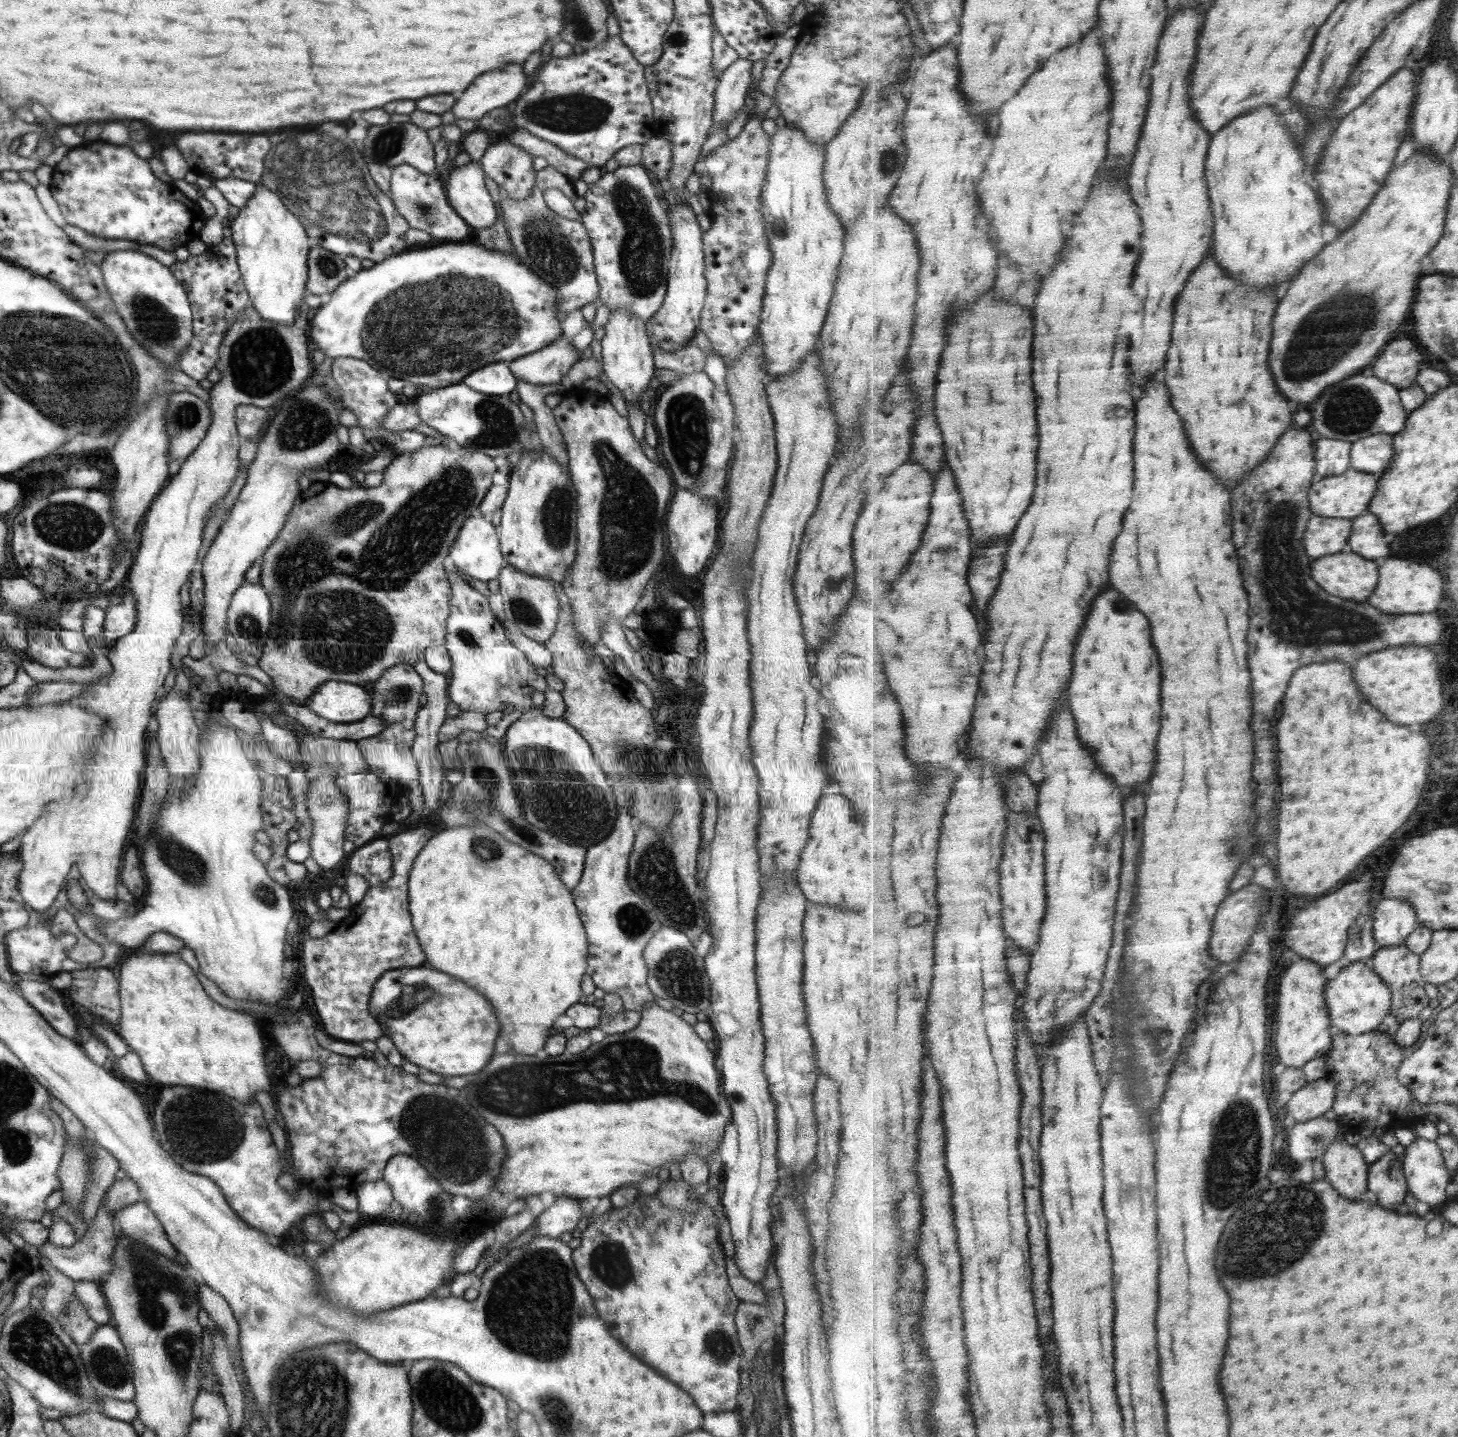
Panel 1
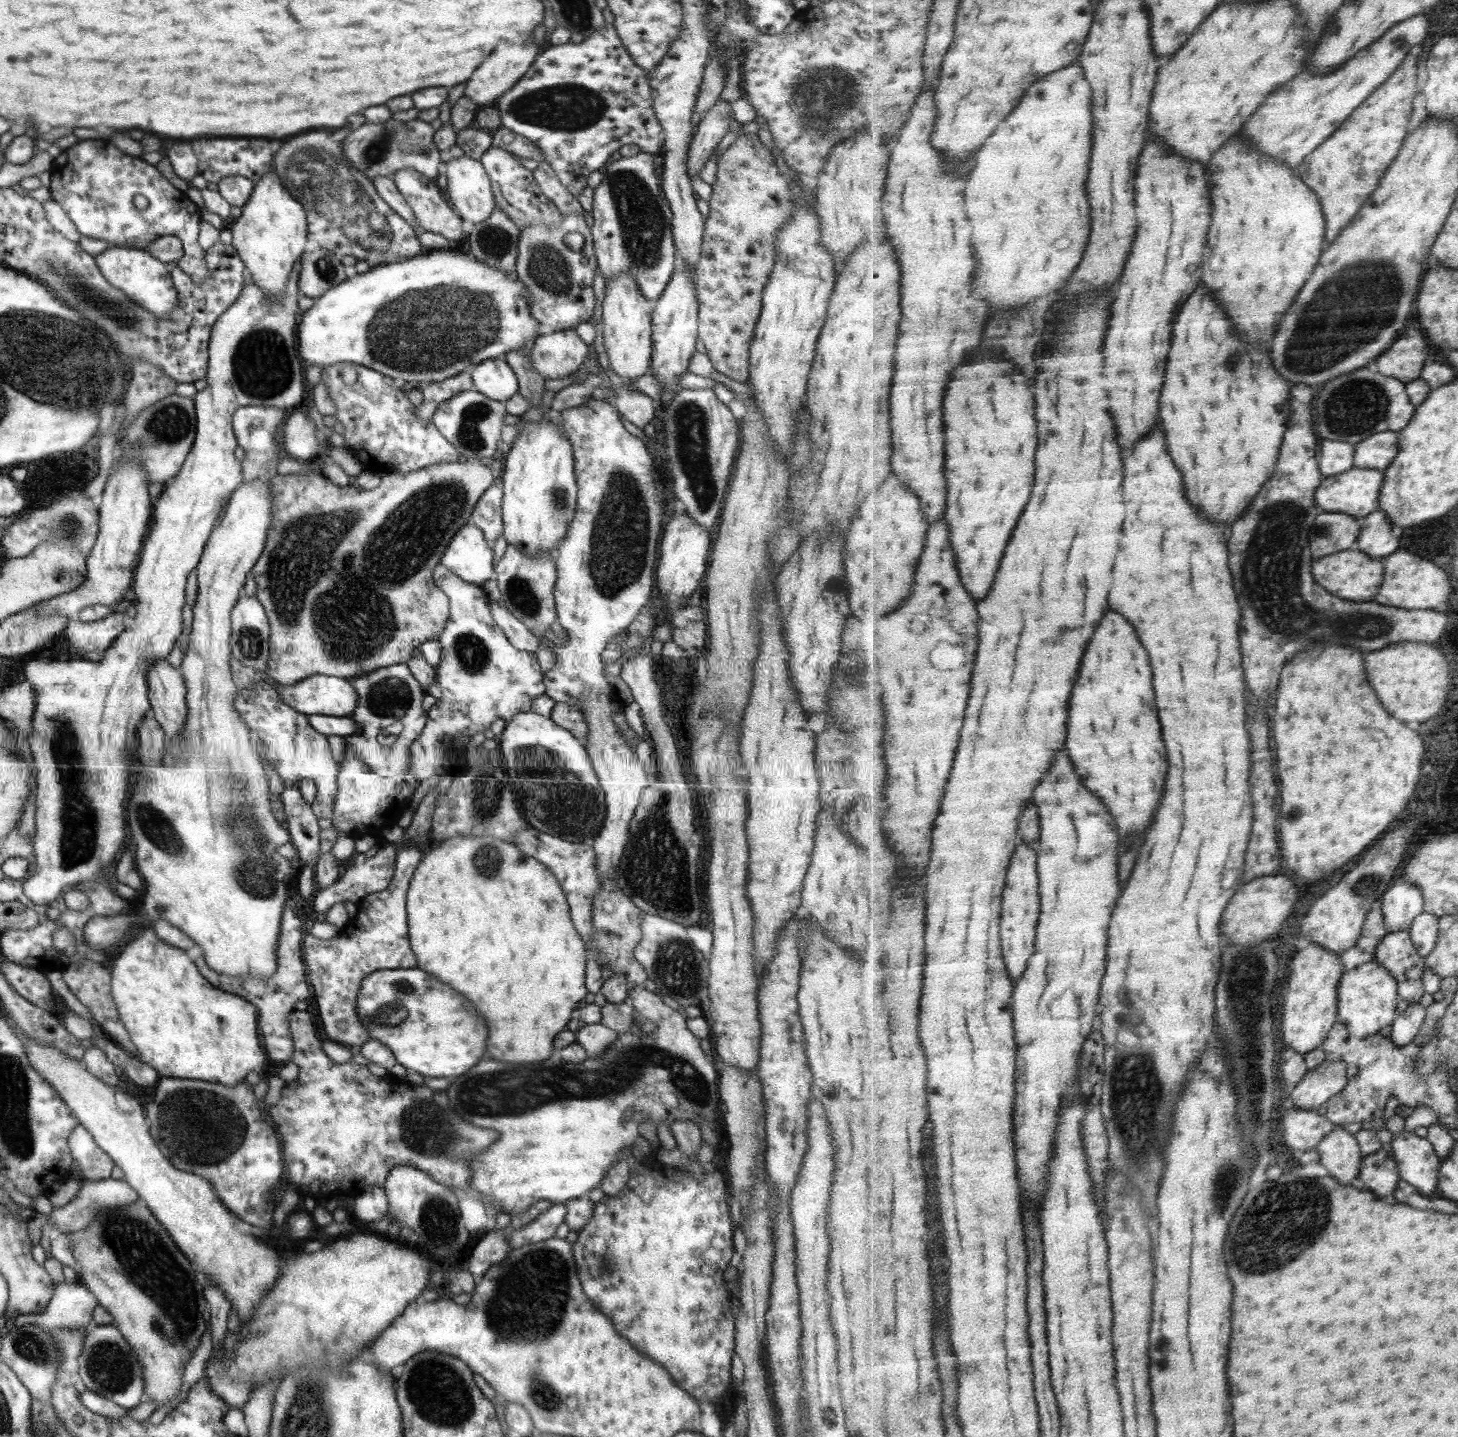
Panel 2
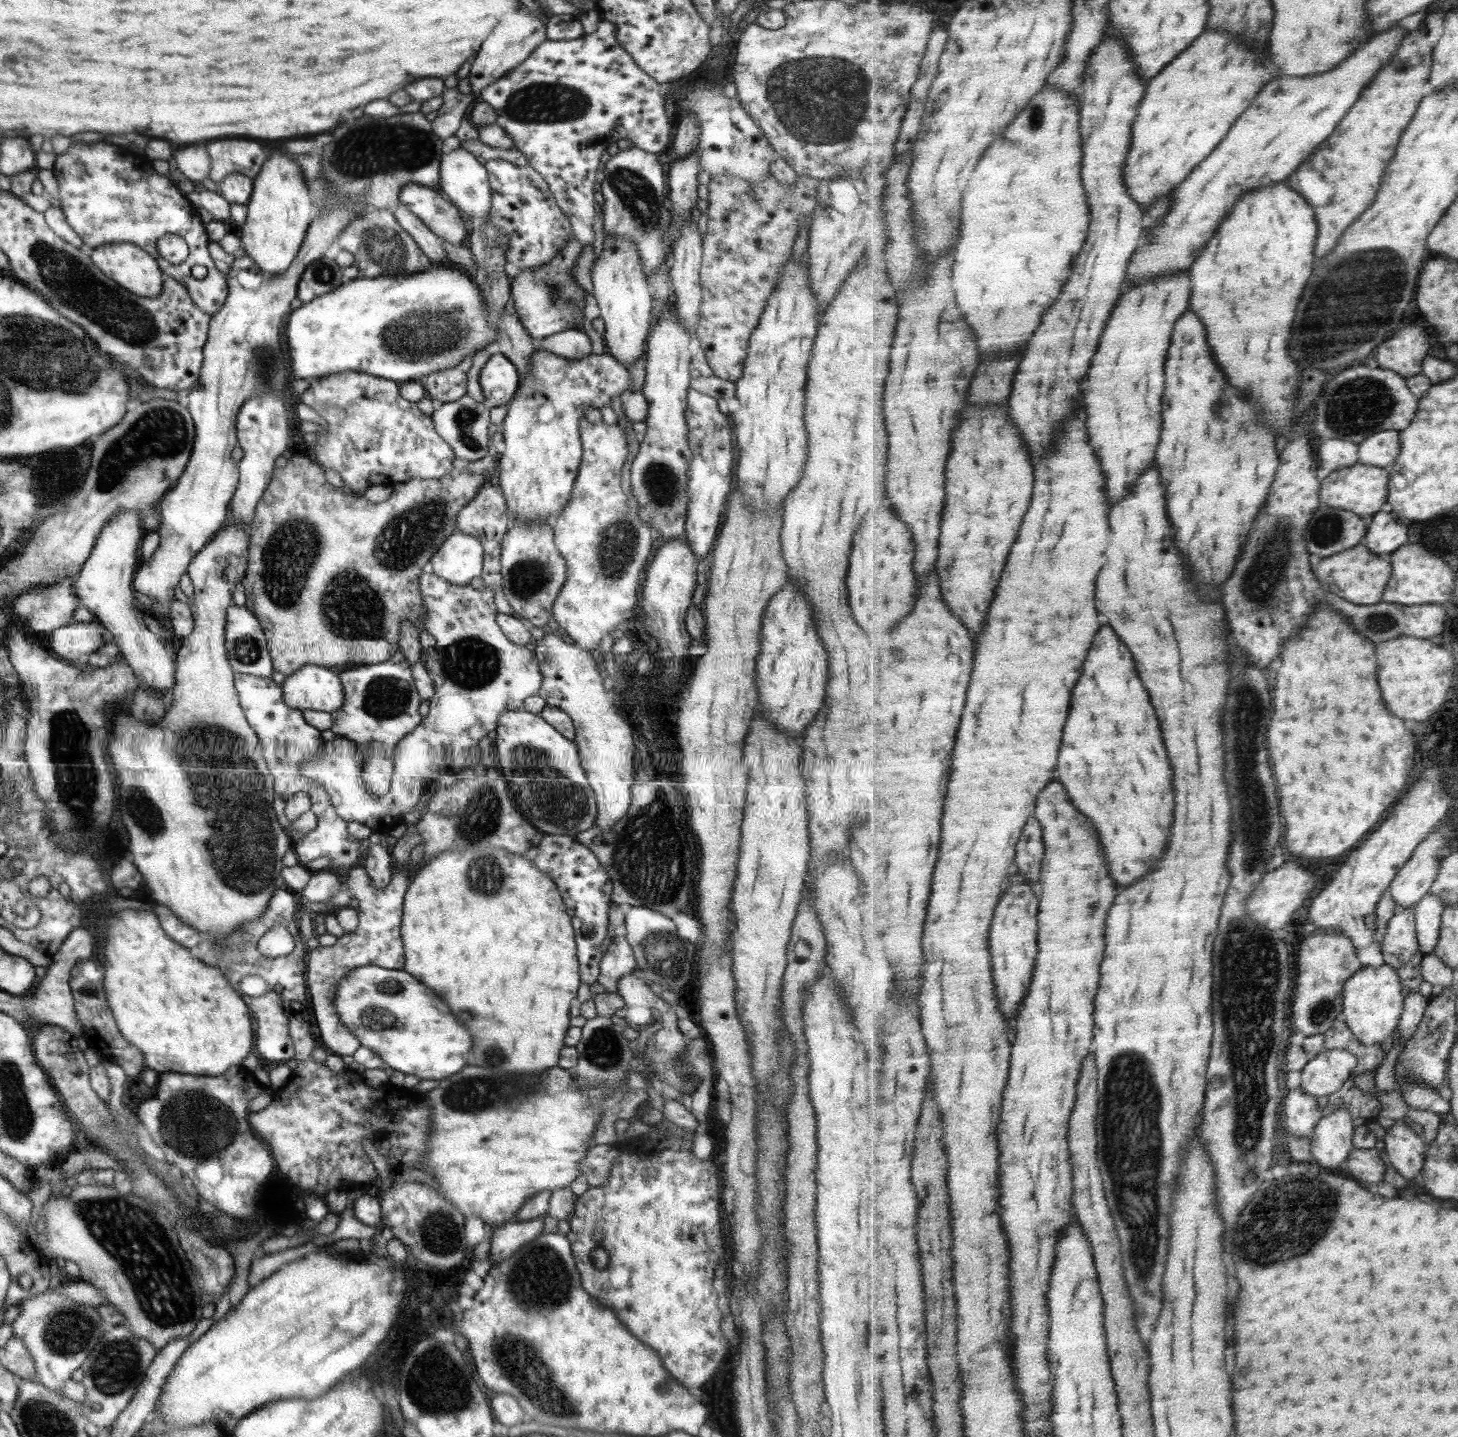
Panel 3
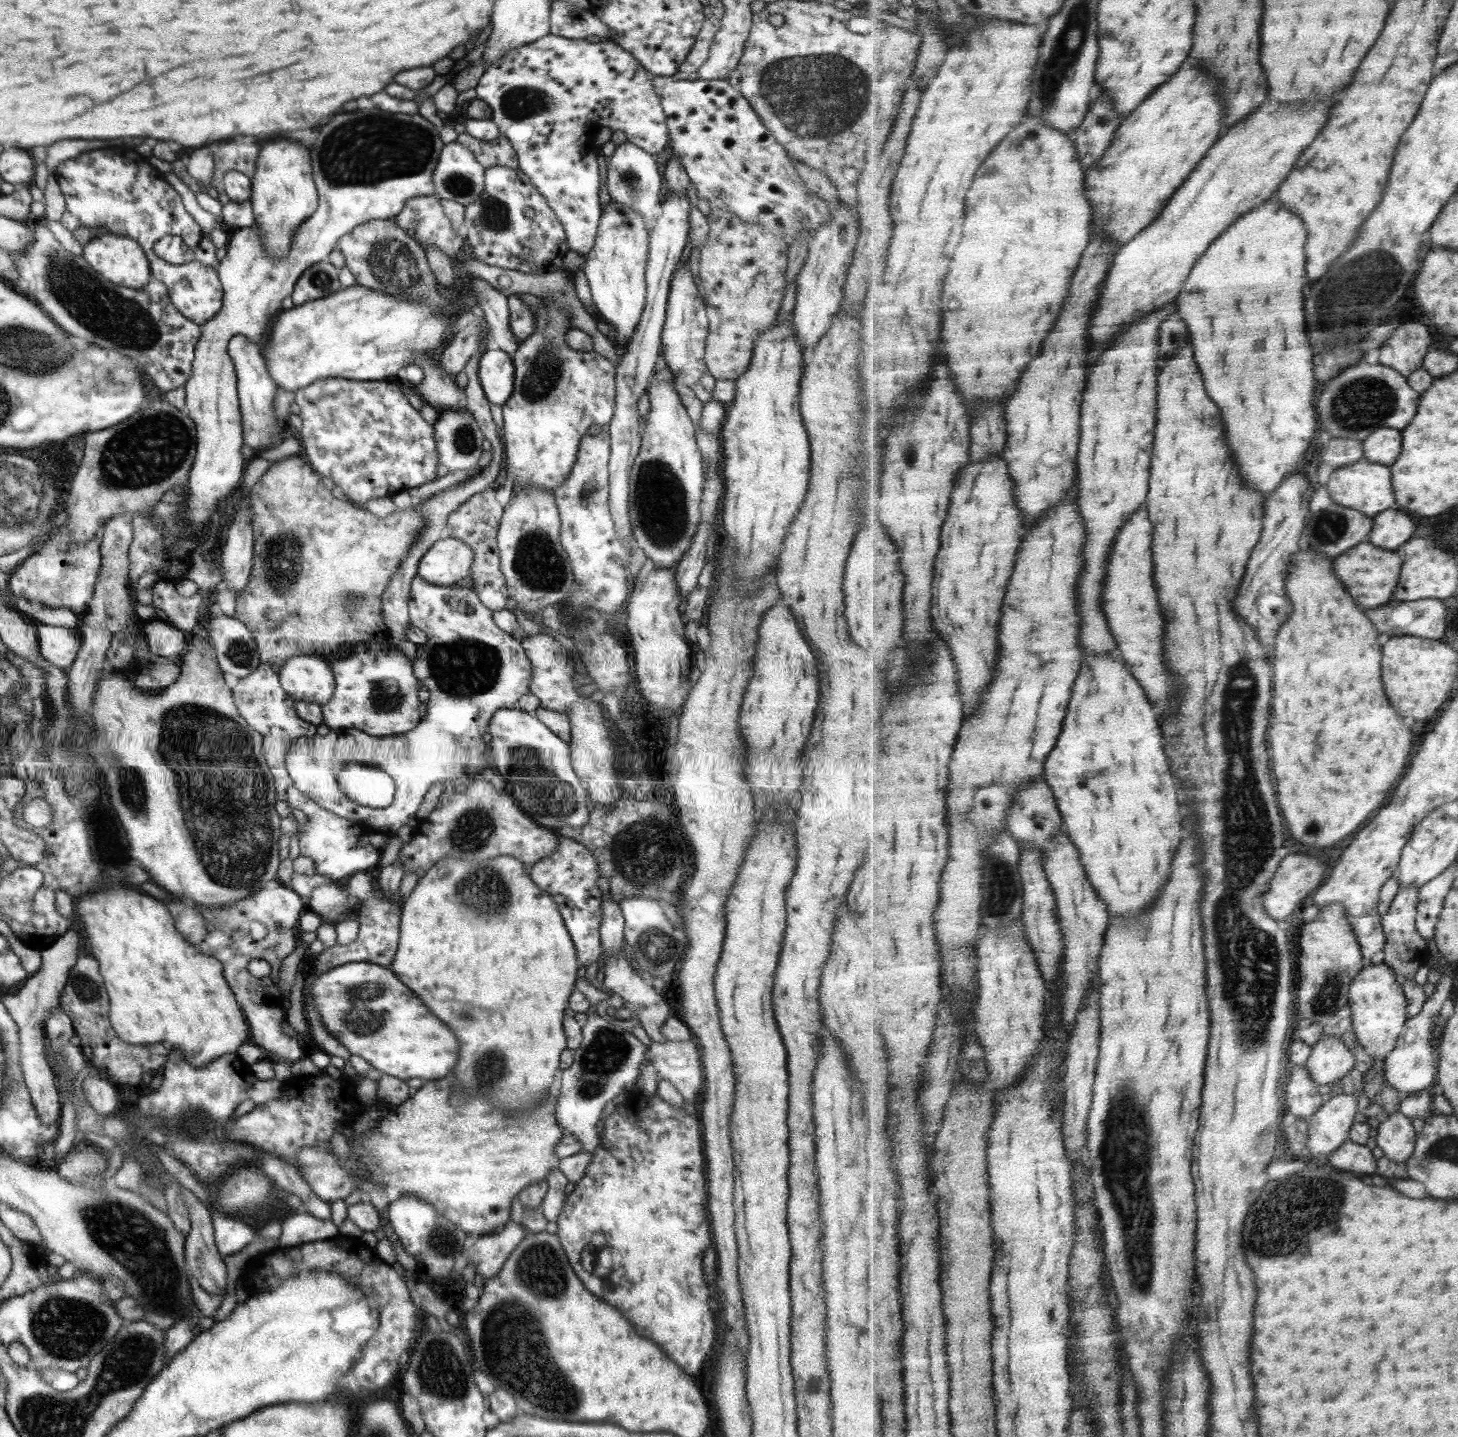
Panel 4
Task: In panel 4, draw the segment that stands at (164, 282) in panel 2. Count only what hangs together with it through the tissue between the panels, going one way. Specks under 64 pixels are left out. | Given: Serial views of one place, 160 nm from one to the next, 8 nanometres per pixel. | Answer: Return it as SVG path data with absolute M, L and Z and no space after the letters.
M102 232L83 247L85 261L106 280L129 289L141 289L153 283L150 265L142 247L135 240Z

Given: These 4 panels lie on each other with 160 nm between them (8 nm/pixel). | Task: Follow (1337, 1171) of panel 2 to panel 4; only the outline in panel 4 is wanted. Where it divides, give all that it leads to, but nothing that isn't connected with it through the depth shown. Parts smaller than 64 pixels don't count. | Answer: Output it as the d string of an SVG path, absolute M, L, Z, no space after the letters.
M1341 1094L1327 1099L1309 1123L1312 1160L1327 1160L1351 1140L1351 1130L1361 1118L1358 1096Z

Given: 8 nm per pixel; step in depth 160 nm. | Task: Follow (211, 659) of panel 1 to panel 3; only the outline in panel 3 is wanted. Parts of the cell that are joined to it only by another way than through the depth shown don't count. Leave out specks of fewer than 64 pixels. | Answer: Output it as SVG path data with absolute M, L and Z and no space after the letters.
M304 665L281 684L284 702L295 711L334 712L345 704L341 678L329 668Z

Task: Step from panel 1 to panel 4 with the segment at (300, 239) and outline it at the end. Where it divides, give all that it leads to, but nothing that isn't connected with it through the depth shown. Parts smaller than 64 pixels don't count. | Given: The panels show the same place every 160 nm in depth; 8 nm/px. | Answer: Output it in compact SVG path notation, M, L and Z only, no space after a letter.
M274 140L262 146L256 170L251 178L251 197L255 226L261 232L265 249L276 258L288 254L292 233L310 218L319 205L319 194L313 179L310 148L292 140Z

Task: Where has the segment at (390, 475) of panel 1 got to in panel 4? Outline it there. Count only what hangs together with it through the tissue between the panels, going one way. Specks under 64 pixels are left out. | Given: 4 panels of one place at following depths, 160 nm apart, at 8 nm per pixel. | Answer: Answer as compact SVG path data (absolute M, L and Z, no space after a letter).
M295 455L283 459L278 457L276 461L274 460L274 463L270 465L266 474L260 478L258 484L249 490L247 501L251 510L251 527L254 535L253 569L248 585L244 588L244 591L240 592L240 596L237 598L234 617L248 627L256 643L260 662L282 666L288 658L296 655L318 655L319 657L324 657L327 654L338 654L340 648L344 650L344 648L350 648L350 646L354 646L359 642L372 641L381 645L388 642L387 628L381 619L381 595L388 588L390 577L399 567L404 556L406 556L407 550L415 541L417 532L423 527L423 511L419 510L419 506L425 499L414 499L410 509L401 511L396 507L396 511L392 515L380 519L370 513L364 506L360 507L350 503L348 500L334 497L331 491L326 489L324 483L322 483L322 477L315 470L312 470L312 467L307 462L302 461Z

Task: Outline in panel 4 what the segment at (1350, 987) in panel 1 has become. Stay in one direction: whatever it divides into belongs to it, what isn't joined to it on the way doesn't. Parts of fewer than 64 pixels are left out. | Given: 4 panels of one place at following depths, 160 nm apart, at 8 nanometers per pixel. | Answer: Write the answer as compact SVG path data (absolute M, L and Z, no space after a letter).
M1388 964L1366 965L1351 986L1351 1008L1359 1042L1367 1046L1373 1058L1387 1058L1403 1036L1409 1018L1409 1000L1398 983L1396 970Z

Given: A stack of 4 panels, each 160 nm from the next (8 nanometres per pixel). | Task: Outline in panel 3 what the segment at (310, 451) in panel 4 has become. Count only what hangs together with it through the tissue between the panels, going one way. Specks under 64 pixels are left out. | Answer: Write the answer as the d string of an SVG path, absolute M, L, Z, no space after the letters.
M346 371L310 378L308 388L299 396L300 402L310 406L326 422L324 432L317 433L318 438L312 444L316 462L325 470L336 470L354 494L363 495L367 487L376 484L392 486L413 478L440 480L453 470L452 462L456 457L452 453L452 447L437 433L433 418L424 414L415 402L400 395L400 387L395 381L359 371Z

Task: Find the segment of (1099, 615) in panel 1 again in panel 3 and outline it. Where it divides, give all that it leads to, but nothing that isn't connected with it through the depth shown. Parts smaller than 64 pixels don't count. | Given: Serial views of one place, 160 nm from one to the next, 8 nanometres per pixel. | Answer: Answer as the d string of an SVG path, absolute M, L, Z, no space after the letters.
M1104 626L1100 630L1100 634L1096 636L1096 646L1090 652L1088 658L1088 666L1084 668L1084 678L1080 678L1080 686L1075 688L1075 696L1072 701L1071 717L1068 719L1068 730L1065 730L1064 735L1064 754L1059 758L1058 770L1055 772L1054 780L1064 782L1064 786L1068 786L1068 791L1072 792L1072 798L1076 798L1076 807L1084 810L1084 814L1088 814L1094 822L1096 828L1100 830L1100 838L1108 850L1108 864L1111 866L1111 875L1115 881L1119 883L1120 888L1128 888L1136 884L1141 878L1148 876L1150 873L1157 870L1157 866L1162 860L1162 856L1166 854L1166 848L1171 844L1172 828L1174 828L1174 820L1176 820L1176 786L1174 786L1174 766L1170 762L1168 756L1168 748L1162 736L1162 726L1160 726L1160 718L1156 714L1156 708L1152 704L1150 692L1146 690L1140 674L1138 662L1134 660L1135 654L1130 652L1131 647L1127 642L1122 642L1122 638L1116 634L1116 630L1112 626Z

